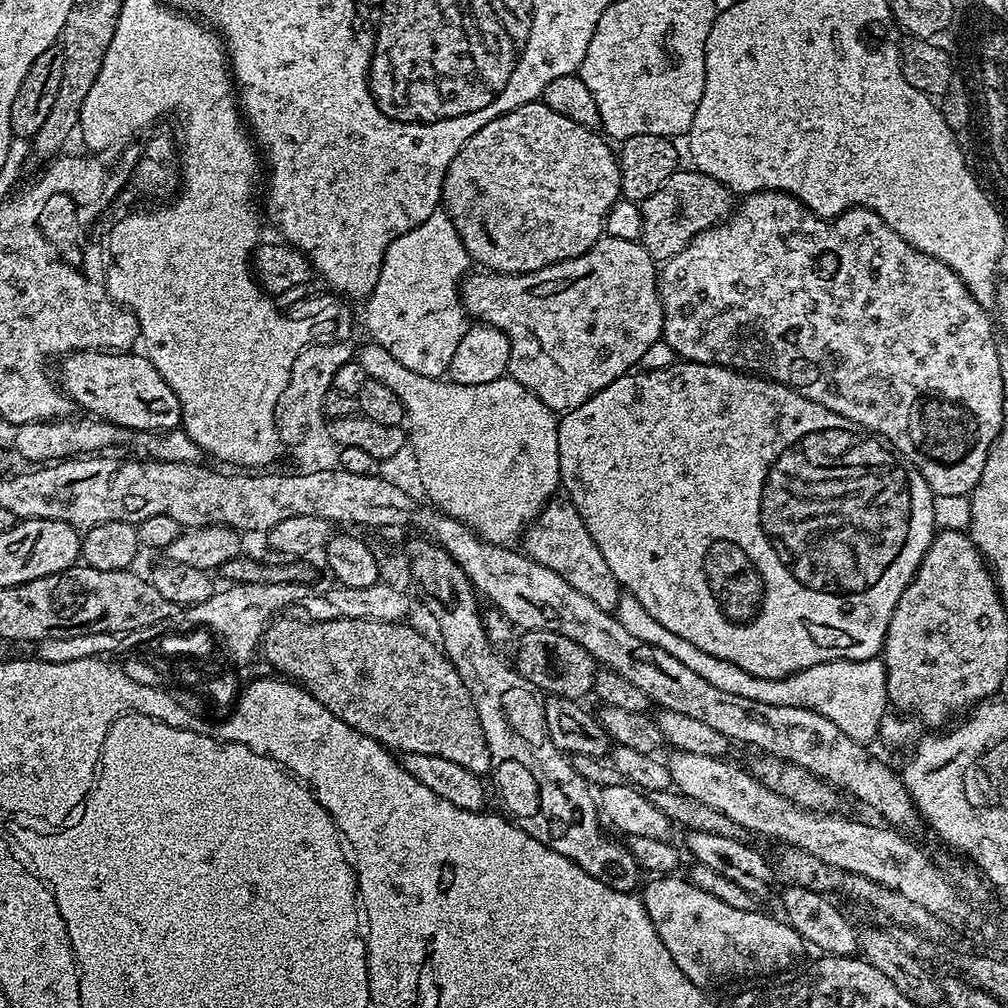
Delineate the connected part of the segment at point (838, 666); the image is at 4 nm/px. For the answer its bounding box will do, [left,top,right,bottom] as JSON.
[614,595,890,746]

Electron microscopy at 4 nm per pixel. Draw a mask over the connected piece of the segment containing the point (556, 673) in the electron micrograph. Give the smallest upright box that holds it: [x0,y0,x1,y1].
[514,630,598,700]

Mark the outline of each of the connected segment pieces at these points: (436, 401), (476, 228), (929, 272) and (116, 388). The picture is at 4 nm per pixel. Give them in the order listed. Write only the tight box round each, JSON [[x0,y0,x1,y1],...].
[[358,342,561,545],[442,102,622,276],[658,190,1006,496],[58,350,181,432]]

